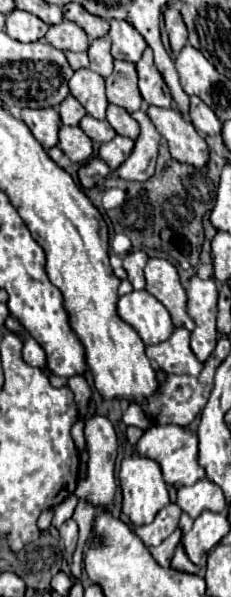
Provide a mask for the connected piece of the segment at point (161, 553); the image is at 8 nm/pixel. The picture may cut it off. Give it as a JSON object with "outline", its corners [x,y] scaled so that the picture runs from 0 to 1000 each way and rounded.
{"outline":[[[762,886],[762,889],[753,889],[727,903],[710,903],[693,913],[649,916],[649,930],[667,933],[667,940],[675,940],[693,950],[736,950],[753,920],[762,920],[762,913],[771,913],[779,903],[788,903],[788,889]]]}

